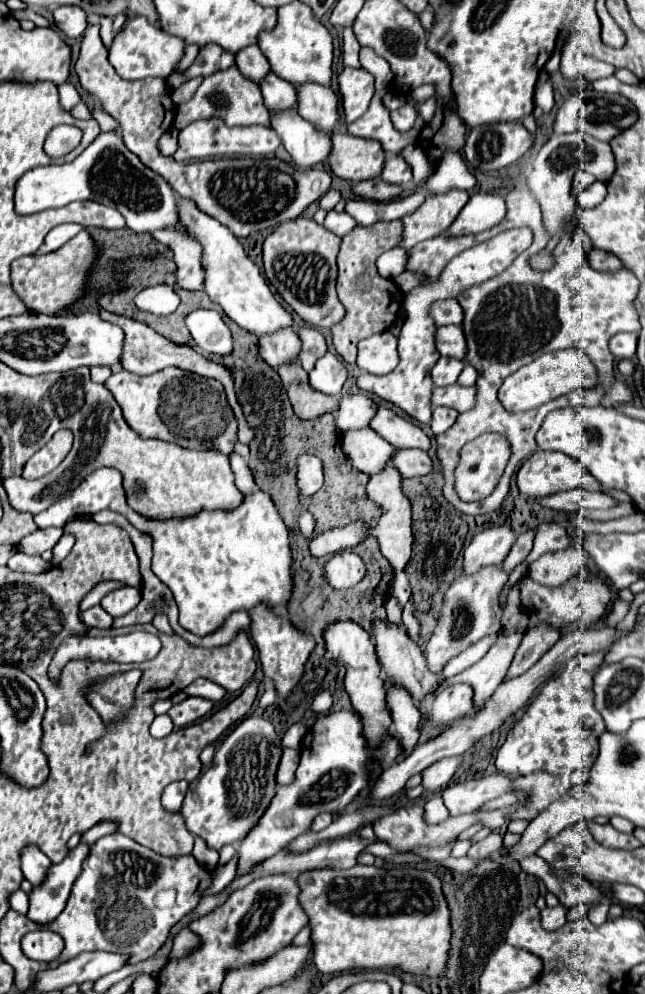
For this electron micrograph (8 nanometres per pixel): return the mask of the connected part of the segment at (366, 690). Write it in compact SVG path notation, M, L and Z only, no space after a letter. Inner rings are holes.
M352 620L332 622L324 628L324 646L326 646L328 656L346 668L346 680L348 680L346 692L350 694L350 700L352 700L352 706L356 708L356 712L364 718L364 734L366 734L368 742L372 746L380 744L380 740L388 732L388 726L392 724L392 720L386 710L384 680L380 678L380 664L376 660L374 644L372 644L368 632Z

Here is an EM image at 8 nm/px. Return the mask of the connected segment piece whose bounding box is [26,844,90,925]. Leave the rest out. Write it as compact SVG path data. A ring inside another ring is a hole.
M78 844L60 864L52 864L46 872L46 878L42 880L40 886L34 886L28 892L30 908L28 908L28 918L32 922L46 925L66 906L72 882L80 874L80 862L88 856L88 848L84 844Z

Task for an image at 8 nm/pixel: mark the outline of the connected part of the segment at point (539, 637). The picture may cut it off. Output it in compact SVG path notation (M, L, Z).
M540 622L534 628L530 628L524 634L520 648L514 654L512 666L508 670L508 678L516 678L528 672L558 640L560 640L560 630L546 622Z

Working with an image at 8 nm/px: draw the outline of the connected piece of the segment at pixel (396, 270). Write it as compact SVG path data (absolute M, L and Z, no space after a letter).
M392 248L378 258L378 272L382 278L394 280L398 274L404 272L404 264L406 264L406 250Z

